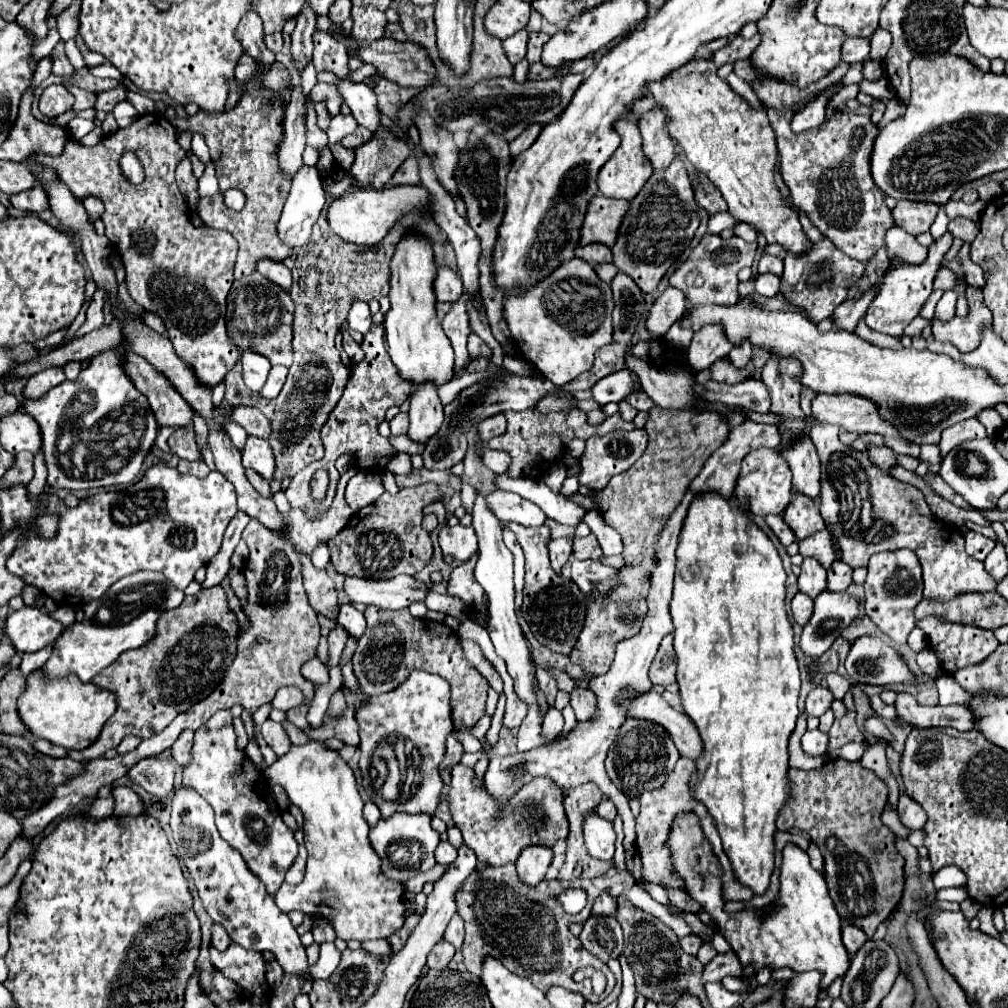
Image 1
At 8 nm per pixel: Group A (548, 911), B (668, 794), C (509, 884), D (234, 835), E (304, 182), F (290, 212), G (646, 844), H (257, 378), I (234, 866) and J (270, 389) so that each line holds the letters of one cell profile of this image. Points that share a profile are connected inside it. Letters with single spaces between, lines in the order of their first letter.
A C
B G
D
E F
H
I
J

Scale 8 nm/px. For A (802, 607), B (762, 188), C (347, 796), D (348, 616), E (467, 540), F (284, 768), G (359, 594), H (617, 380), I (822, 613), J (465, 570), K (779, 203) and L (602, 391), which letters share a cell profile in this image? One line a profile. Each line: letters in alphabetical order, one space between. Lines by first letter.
A
B K
C F
D
E
G
H L
I
J

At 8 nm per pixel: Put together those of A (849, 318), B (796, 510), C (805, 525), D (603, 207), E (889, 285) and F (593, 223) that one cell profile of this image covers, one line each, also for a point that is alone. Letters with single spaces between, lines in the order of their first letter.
A
B C
D F
E

